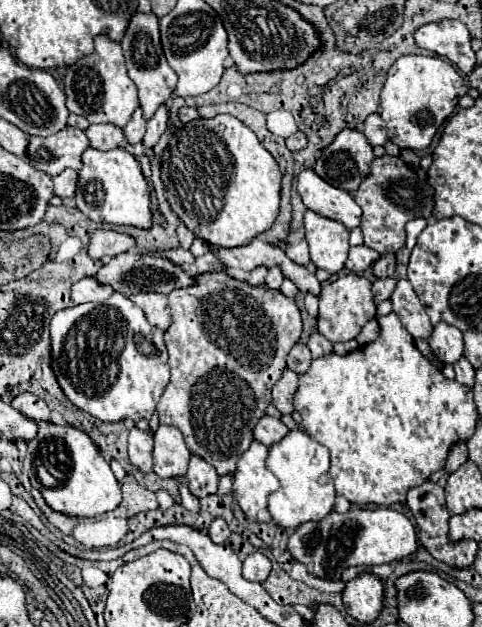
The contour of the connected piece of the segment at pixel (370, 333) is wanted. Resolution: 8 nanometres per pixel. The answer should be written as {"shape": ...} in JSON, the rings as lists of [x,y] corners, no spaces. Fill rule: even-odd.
{"shape":[[[374,318],[374,320],[370,320],[370,322],[362,328],[362,332],[358,334],[356,340],[358,340],[360,346],[364,346],[364,344],[376,340],[376,338],[378,338],[378,332],[380,332],[380,328],[378,328],[378,322],[376,322],[376,318]]]}

